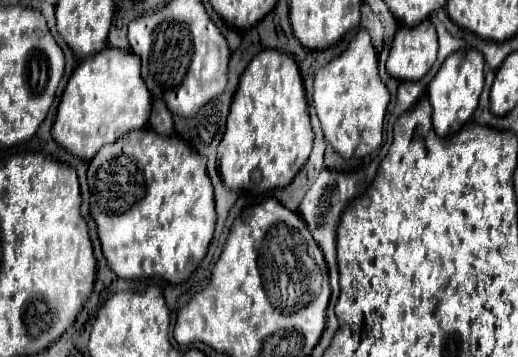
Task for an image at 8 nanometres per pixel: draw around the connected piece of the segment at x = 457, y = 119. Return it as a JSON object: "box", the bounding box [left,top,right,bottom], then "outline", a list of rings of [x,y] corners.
{"box":[427,49,485,137],"outline":[[[477,49],[455,51],[439,67],[435,79],[429,83],[427,89],[433,107],[433,129],[435,133],[439,133],[439,137],[447,137],[455,133],[455,129],[459,129],[473,117],[479,95],[483,91],[483,69],[485,69],[485,61]]]}

